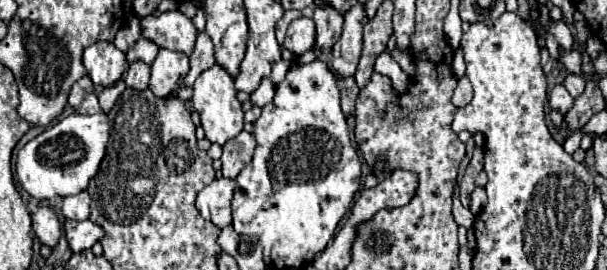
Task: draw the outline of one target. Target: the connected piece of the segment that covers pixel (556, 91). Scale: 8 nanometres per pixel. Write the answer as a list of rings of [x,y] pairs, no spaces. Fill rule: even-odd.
[[[554,85],[550,95],[548,95],[548,103],[550,103],[552,109],[556,109],[556,111],[560,111],[564,115],[566,109],[570,109],[570,105],[574,103],[574,99],[570,97],[570,93],[566,91],[564,85]]]

